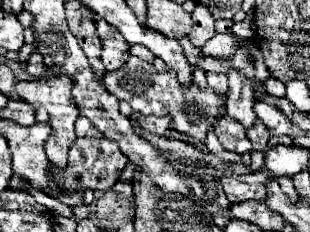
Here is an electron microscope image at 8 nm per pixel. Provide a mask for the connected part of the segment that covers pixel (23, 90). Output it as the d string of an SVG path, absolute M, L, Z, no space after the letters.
M54 75L54 77L42 77L42 79L34 79L34 81L18 81L16 83L16 93L20 95L20 99L28 101L30 105L42 105L50 115L52 133L46 141L46 155L48 155L50 163L58 169L64 169L68 165L68 149L76 141L74 123L80 117L80 109L74 103L72 87L74 87L74 81L68 75Z

